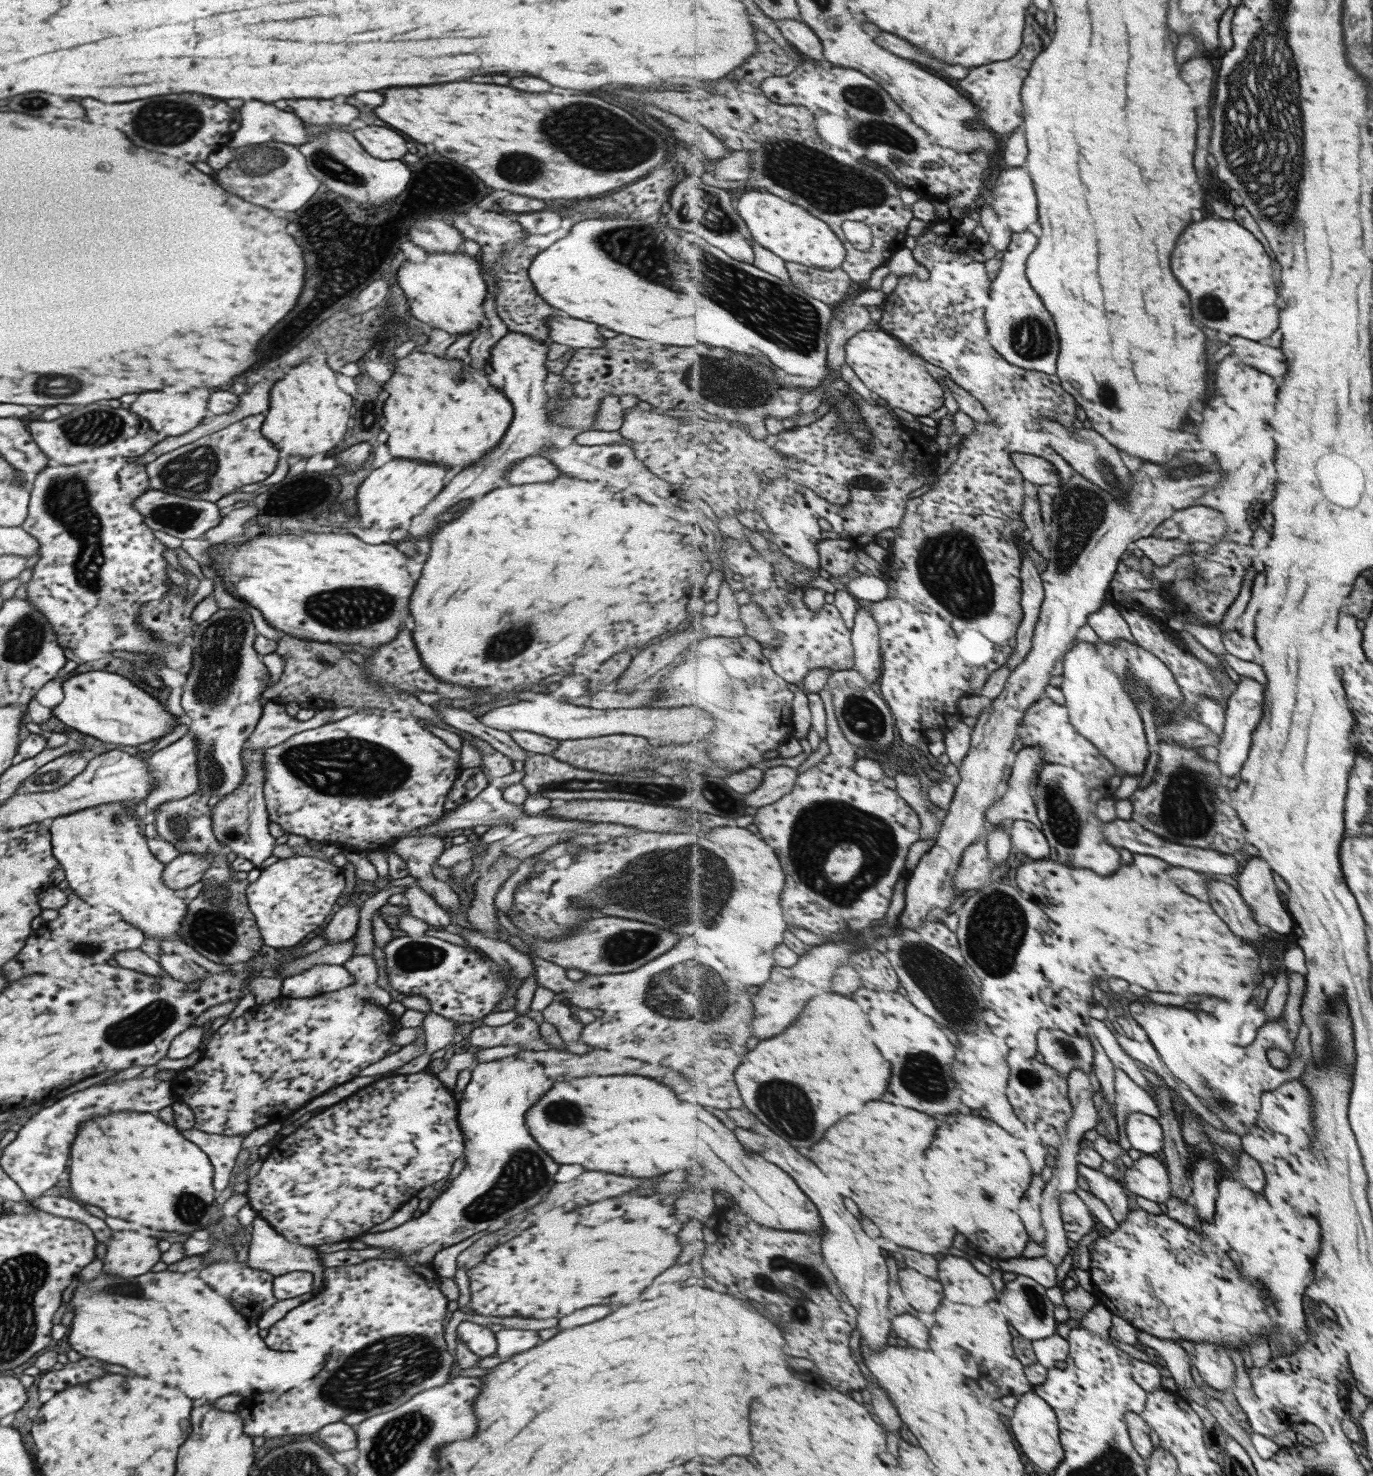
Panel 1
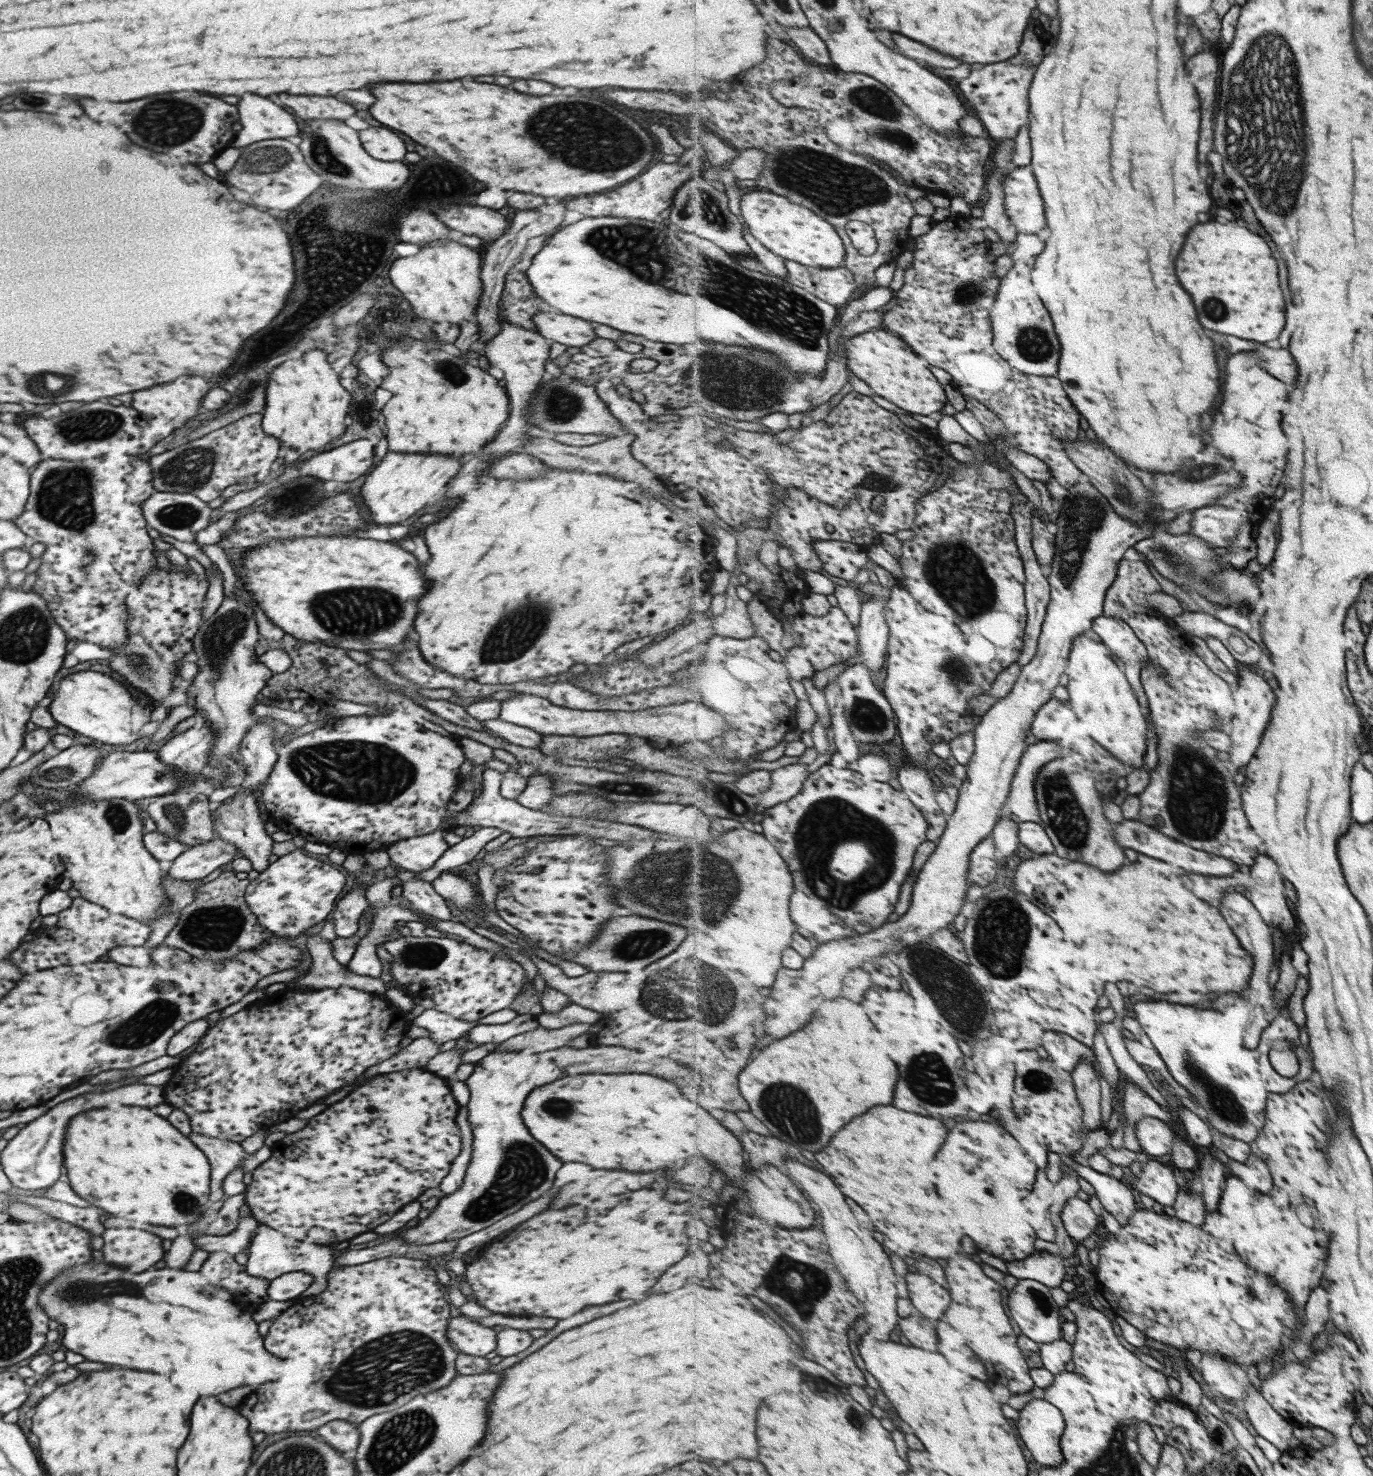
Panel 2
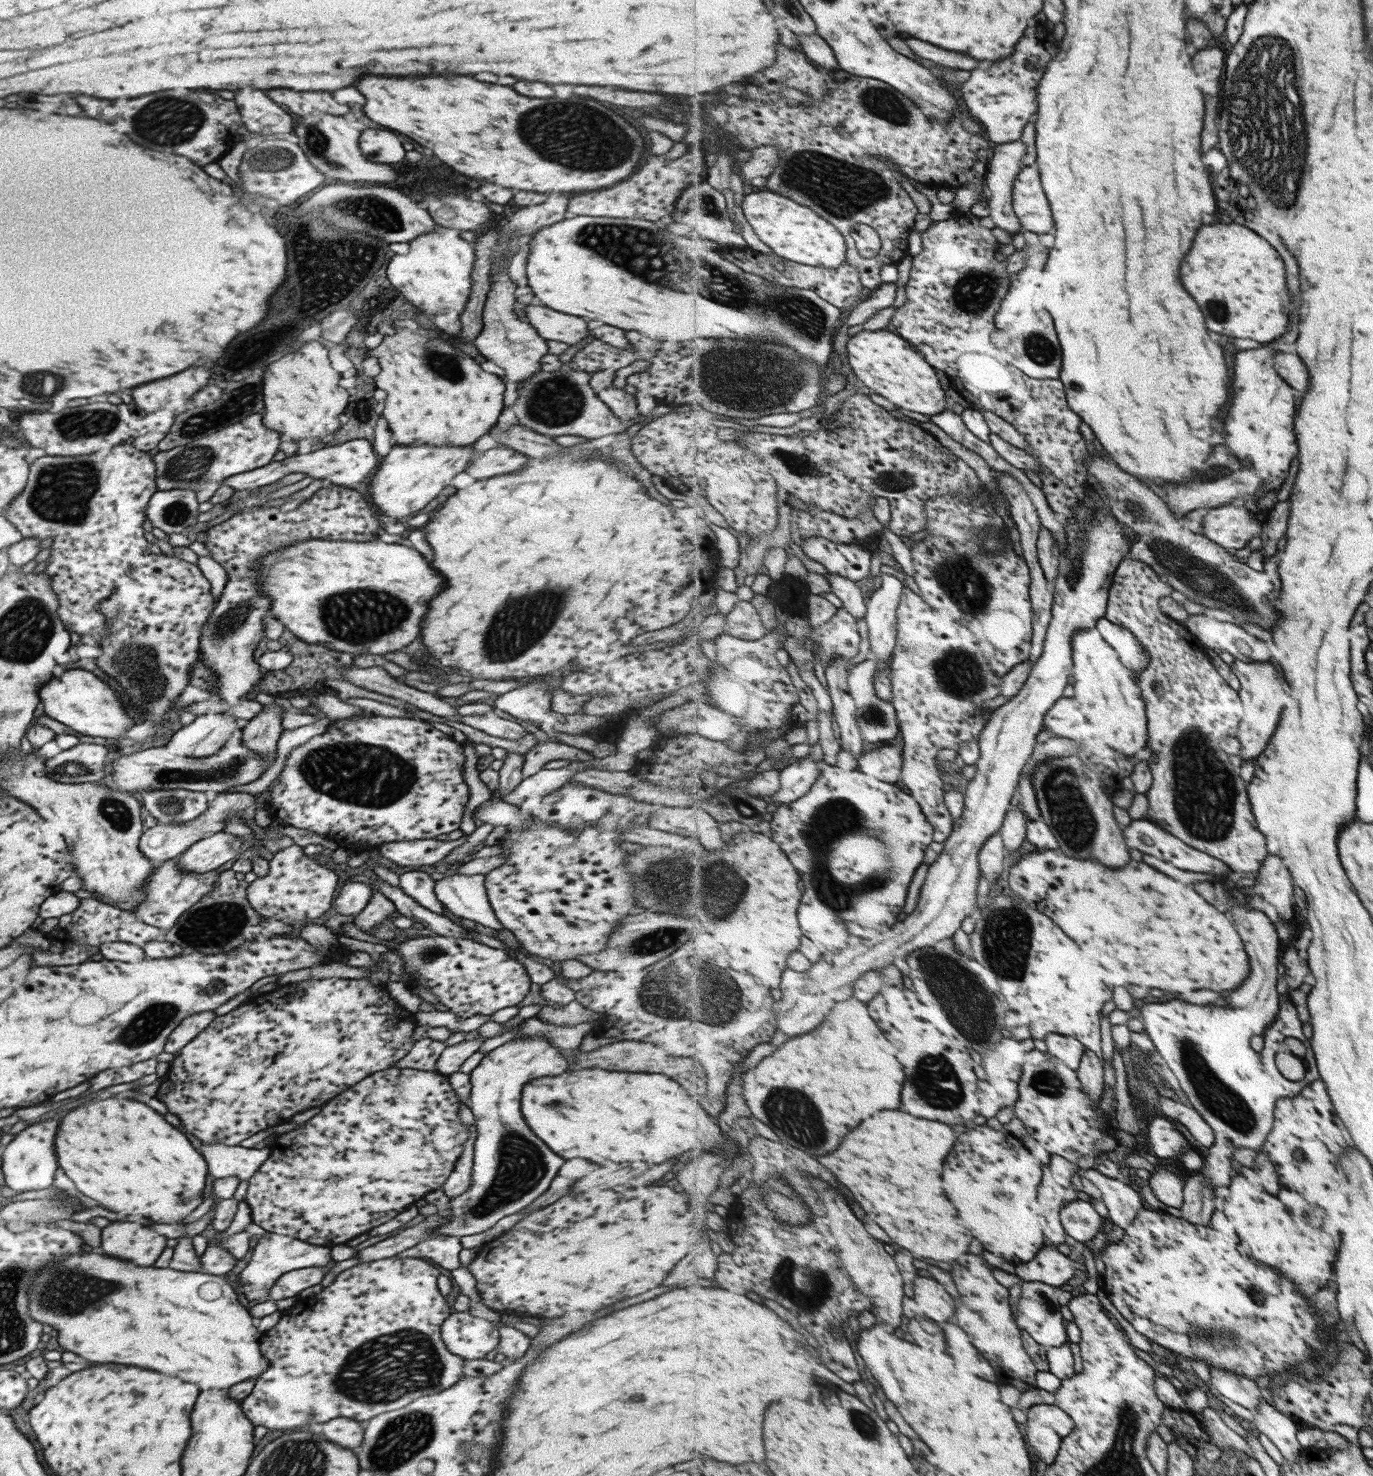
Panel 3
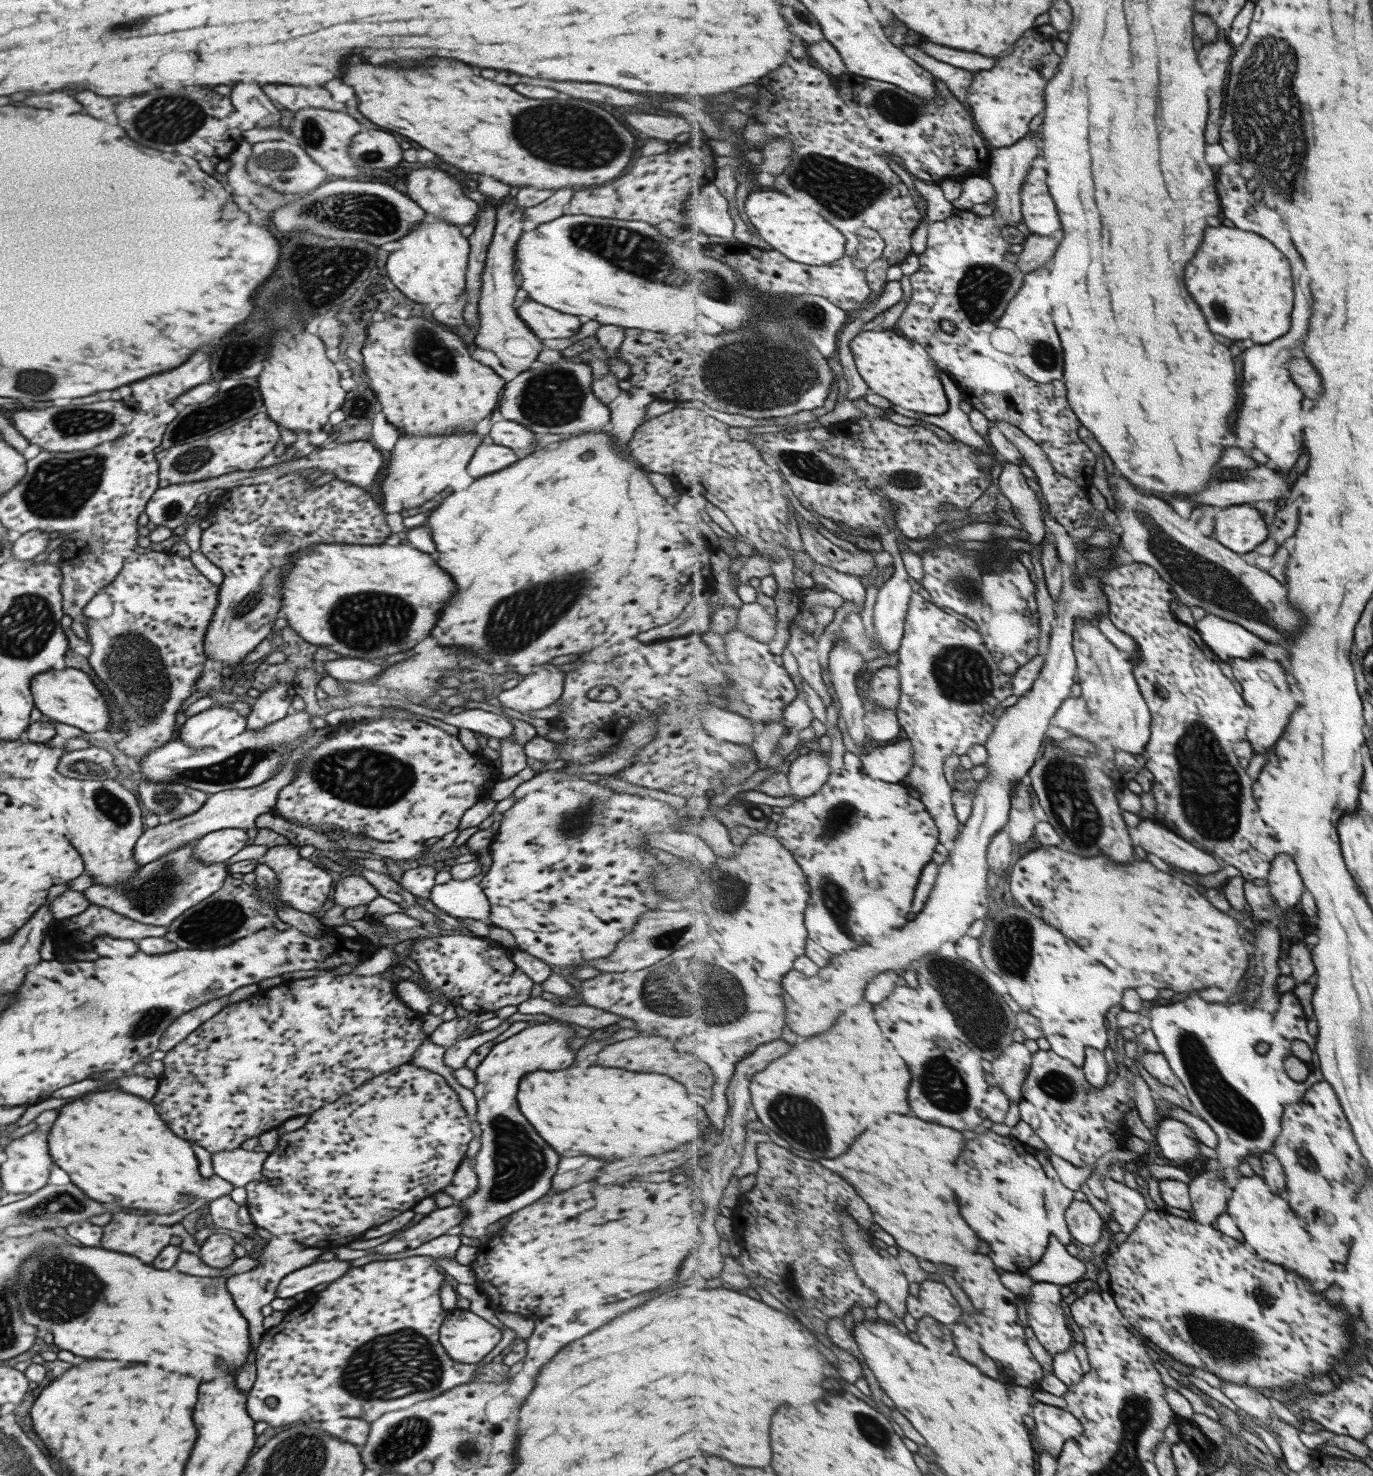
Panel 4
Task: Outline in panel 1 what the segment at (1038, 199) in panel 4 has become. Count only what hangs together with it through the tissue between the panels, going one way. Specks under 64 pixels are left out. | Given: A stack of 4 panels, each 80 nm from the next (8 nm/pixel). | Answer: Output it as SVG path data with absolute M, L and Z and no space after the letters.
M1007 168L999 174L995 184L989 203L1014 233L1025 232L1031 224L1040 223L1038 194L1026 168Z

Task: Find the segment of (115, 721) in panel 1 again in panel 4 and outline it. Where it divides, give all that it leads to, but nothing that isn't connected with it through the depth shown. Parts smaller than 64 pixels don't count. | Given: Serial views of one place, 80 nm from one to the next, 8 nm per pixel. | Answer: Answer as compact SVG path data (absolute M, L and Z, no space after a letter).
M64 667L62 670L51 668L37 673L30 678L30 693L33 706L39 710L43 719L73 726L87 734L107 732L109 729L109 714L103 695L82 670Z

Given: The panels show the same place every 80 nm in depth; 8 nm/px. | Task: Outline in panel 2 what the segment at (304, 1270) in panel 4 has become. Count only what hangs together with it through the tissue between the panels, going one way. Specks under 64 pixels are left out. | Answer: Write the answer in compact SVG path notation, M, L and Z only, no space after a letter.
M291 1269L269 1281L266 1288L267 1296L270 1300L296 1301L300 1299L301 1292L313 1281L311 1274Z

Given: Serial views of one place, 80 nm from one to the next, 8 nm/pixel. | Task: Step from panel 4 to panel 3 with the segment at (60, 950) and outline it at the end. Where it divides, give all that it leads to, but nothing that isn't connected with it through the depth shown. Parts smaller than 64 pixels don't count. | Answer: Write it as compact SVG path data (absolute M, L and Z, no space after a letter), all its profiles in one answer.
M81 898L79 906L73 912L60 916L57 925L47 934L43 934L49 941L49 947L45 951L31 948L31 968L83 964L112 942L124 942L143 948L145 942L160 939L162 935L160 928L139 921L129 911L112 907L97 899Z

